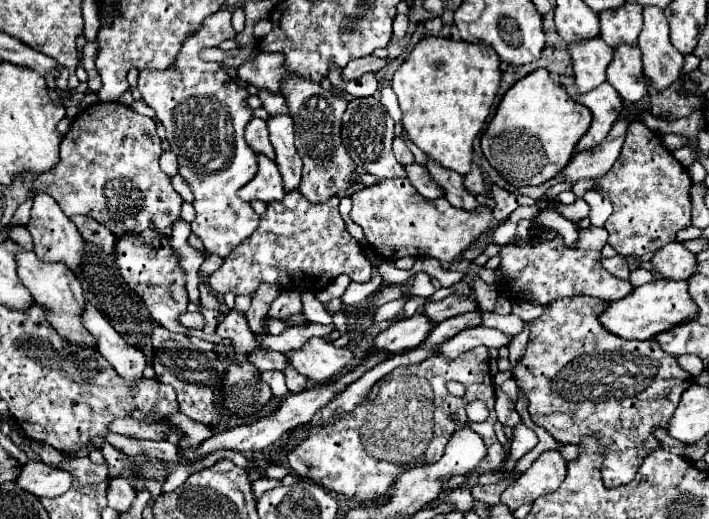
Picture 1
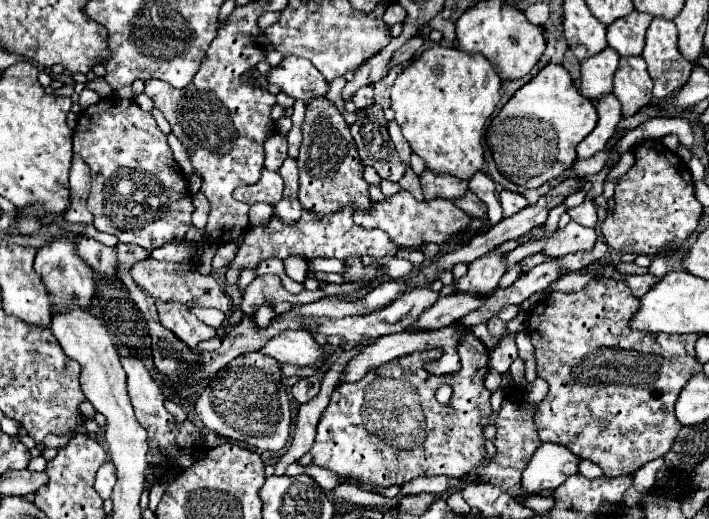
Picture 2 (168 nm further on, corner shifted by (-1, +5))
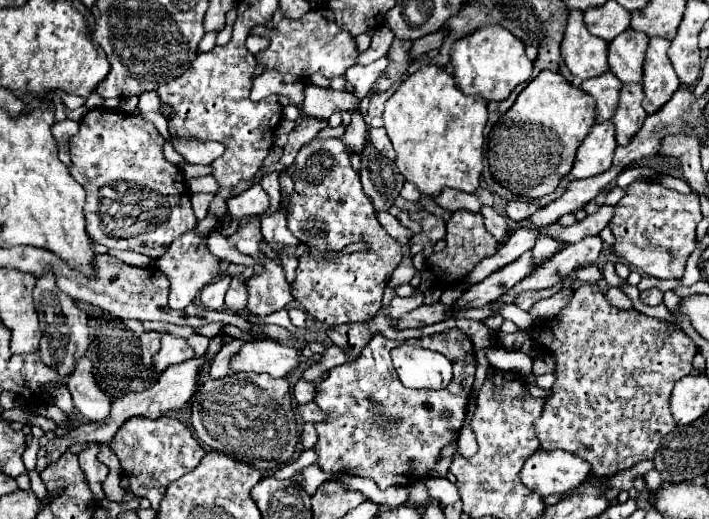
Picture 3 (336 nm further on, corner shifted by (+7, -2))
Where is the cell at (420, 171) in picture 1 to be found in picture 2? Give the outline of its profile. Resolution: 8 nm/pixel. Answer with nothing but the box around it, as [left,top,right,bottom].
[419,168,467,200]

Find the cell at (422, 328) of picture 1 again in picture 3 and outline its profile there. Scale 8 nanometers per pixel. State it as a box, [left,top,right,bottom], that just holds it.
[455,251,547,307]

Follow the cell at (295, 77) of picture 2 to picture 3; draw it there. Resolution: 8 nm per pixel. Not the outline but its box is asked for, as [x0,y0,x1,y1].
[303,85,359,119]

